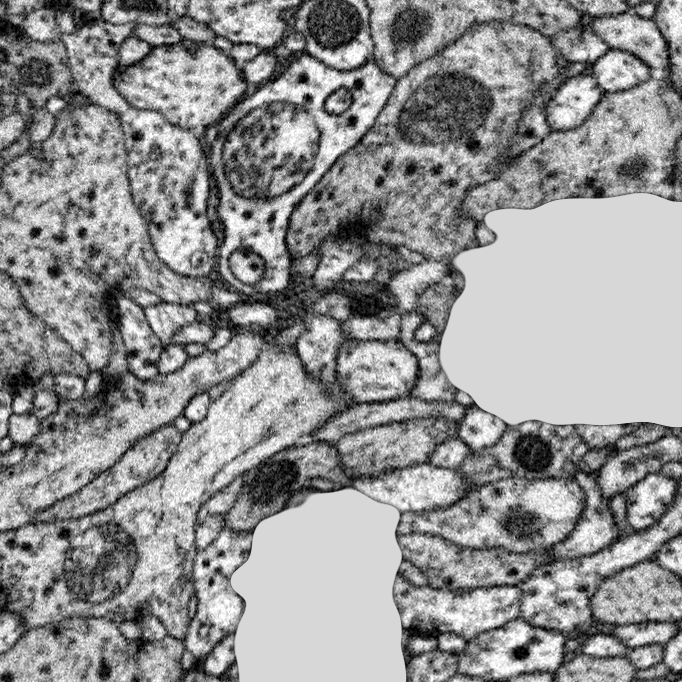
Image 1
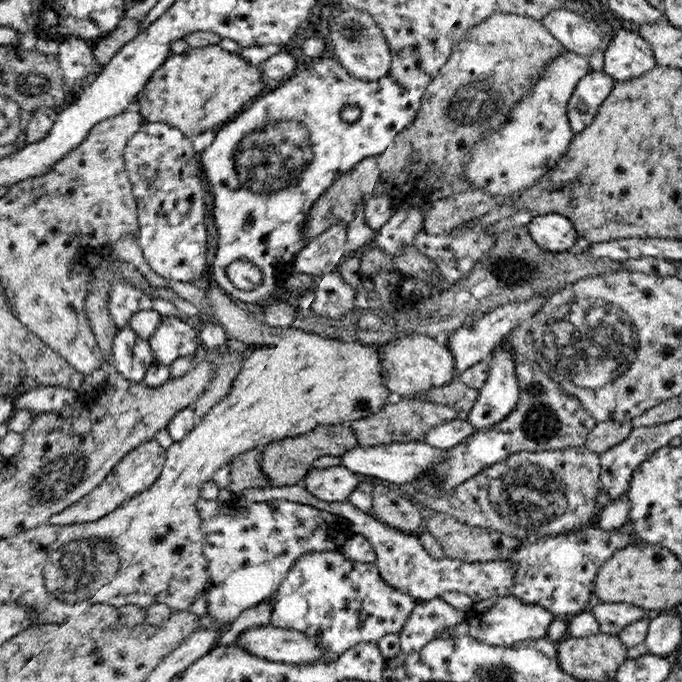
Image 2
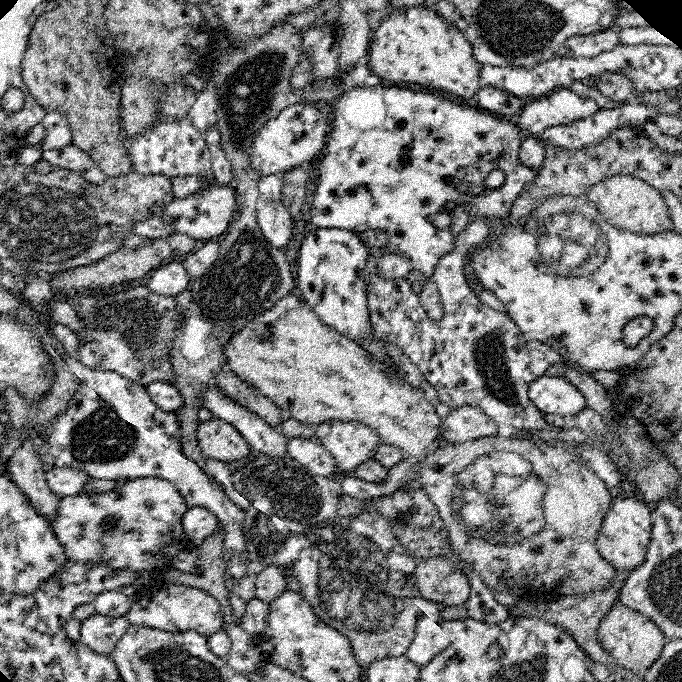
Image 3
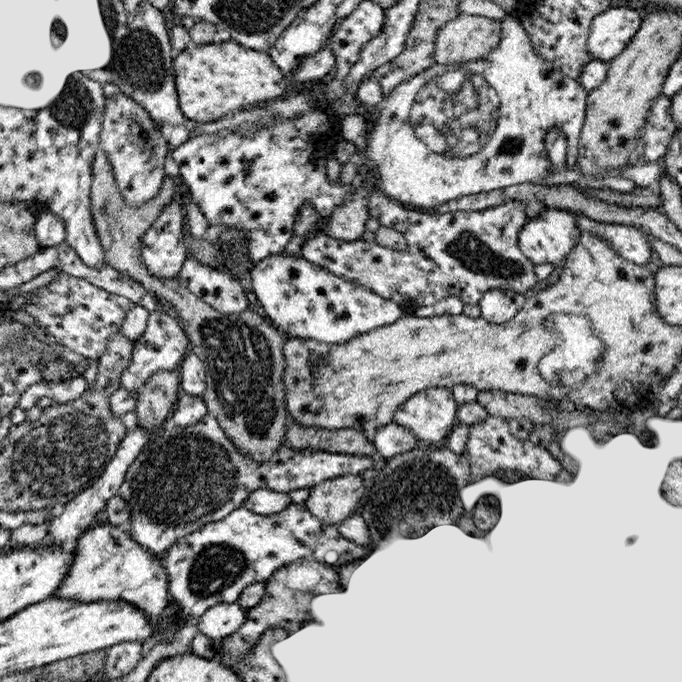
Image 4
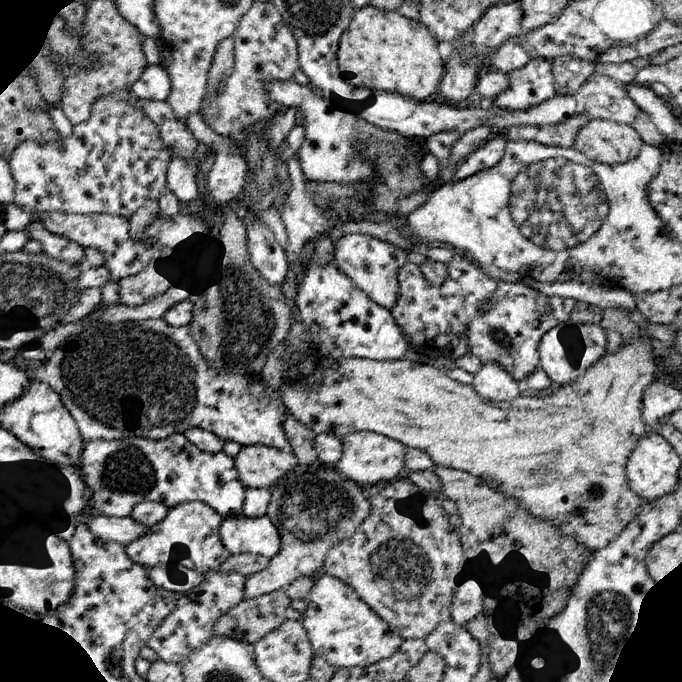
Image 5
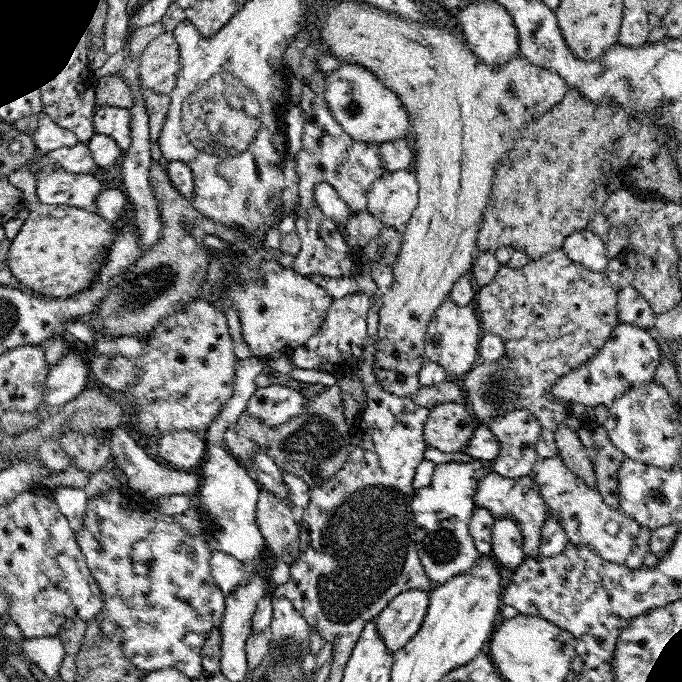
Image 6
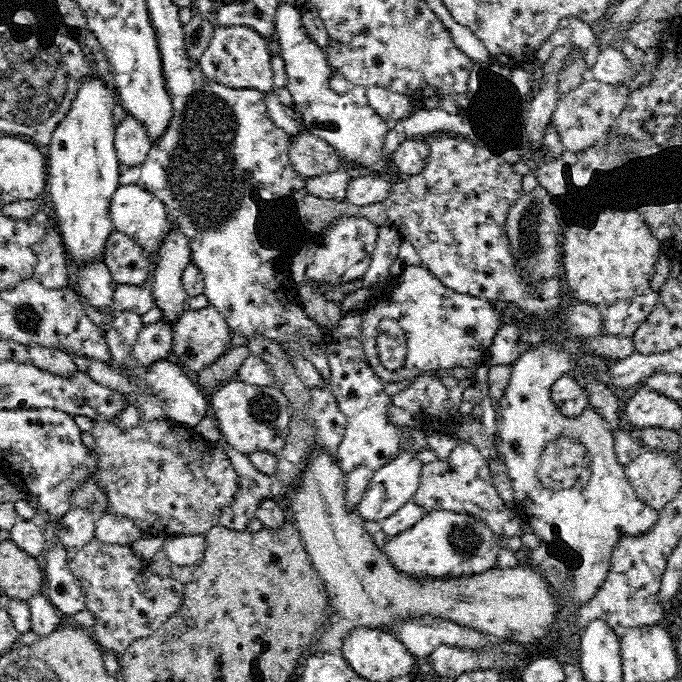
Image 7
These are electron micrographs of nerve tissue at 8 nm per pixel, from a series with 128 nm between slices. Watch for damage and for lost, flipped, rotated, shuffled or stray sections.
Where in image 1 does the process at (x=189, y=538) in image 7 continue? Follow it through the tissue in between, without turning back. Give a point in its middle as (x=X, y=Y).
(x=629, y=467)

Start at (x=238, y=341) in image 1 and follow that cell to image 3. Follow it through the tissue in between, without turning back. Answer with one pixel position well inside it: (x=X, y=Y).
(x=46, y=223)

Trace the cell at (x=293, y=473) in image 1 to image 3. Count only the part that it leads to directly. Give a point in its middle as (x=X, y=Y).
(x=239, y=391)

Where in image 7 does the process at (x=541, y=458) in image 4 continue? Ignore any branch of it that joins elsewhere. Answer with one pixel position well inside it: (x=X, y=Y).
(x=160, y=473)

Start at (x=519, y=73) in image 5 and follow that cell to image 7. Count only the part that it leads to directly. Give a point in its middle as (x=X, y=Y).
(x=647, y=408)

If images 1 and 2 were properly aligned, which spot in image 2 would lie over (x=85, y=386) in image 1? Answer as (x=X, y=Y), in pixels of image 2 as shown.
(x=78, y=402)

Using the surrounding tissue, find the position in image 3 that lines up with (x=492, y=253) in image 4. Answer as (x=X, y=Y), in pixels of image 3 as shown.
(x=501, y=367)

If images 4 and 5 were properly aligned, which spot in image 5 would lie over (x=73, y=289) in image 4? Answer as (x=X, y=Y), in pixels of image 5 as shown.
(x=142, y=147)

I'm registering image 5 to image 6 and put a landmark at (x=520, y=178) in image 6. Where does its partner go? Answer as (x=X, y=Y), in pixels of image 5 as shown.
(x=519, y=510)

